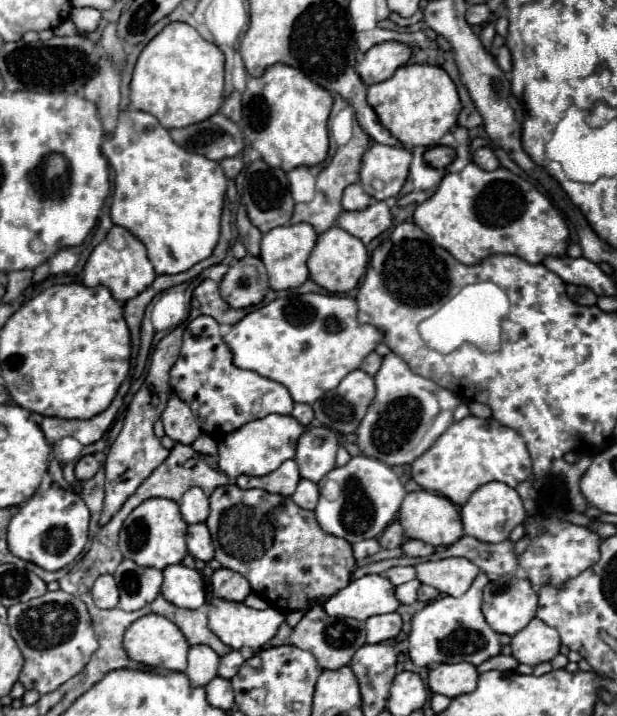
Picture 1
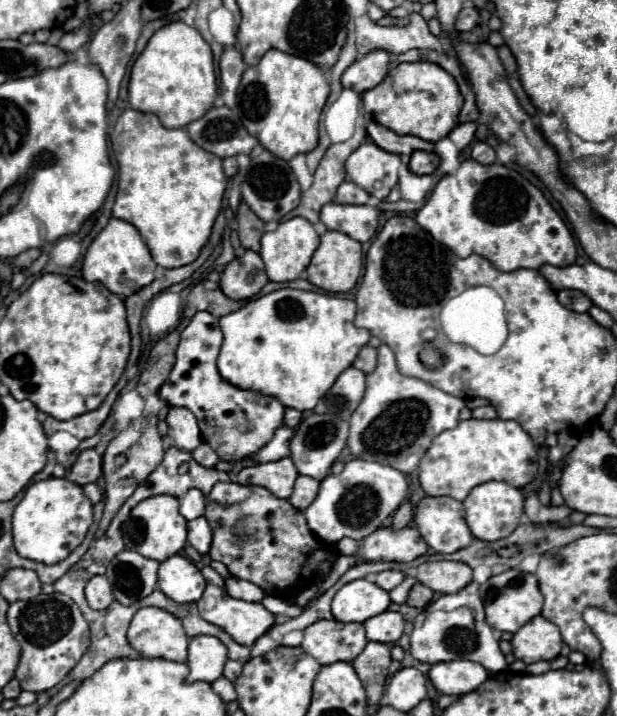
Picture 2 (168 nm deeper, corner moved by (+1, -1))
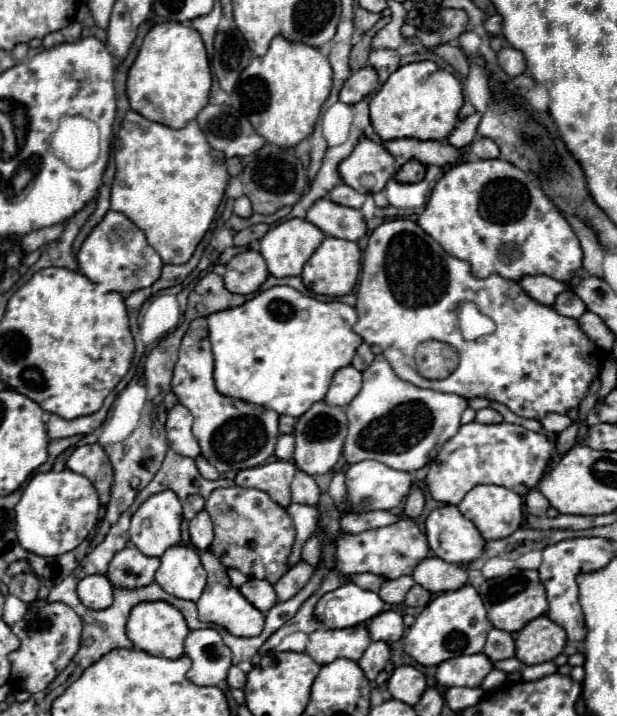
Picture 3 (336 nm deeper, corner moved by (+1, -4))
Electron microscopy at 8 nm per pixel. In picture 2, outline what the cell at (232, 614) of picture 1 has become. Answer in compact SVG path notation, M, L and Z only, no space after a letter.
M206 566L206 568L202 568L202 574L206 578L206 590L204 590L204 596L198 600L198 610L206 622L220 626L224 632L228 632L232 636L232 640L236 640L238 644L244 644L244 646L252 646L262 634L266 634L274 626L276 616L272 612L268 612L262 604L236 600L236 598L228 596L224 578L214 568Z

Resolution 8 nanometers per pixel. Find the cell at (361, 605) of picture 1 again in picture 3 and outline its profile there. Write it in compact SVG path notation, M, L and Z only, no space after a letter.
M346 583L318 599L314 605L314 617L326 629L346 629L376 617L382 607L384 601L378 597L378 593Z

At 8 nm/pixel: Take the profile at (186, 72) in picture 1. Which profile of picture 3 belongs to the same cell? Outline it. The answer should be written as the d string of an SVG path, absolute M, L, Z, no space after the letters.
M166 21L146 33L138 57L128 71L126 93L134 111L156 123L180 129L208 105L210 85L212 73L200 33L178 21Z

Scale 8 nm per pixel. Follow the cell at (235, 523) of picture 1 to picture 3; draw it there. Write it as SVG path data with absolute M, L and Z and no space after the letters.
M238 485L230 489L216 489L206 499L204 509L210 515L216 533L210 551L214 551L224 565L270 583L276 583L288 571L286 561L294 545L296 531L286 509L274 503L264 491L244 489Z

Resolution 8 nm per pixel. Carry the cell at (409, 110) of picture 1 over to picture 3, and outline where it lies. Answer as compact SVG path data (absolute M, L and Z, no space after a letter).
M418 61L396 69L388 77L388 81L380 87L380 91L370 101L370 121L374 133L382 141L392 139L442 141L448 139L448 135L452 133L462 103L464 103L462 85L452 73L440 69L434 61Z

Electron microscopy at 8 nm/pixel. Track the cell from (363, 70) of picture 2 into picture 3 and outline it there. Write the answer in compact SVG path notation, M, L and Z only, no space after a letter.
M364 67L356 71L342 87L340 101L346 105L354 105L362 101L366 95L370 95L378 87L378 75L372 67Z

